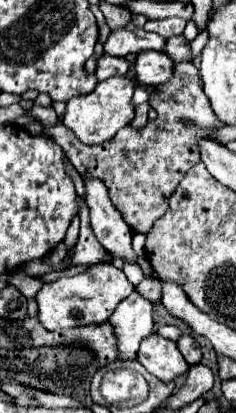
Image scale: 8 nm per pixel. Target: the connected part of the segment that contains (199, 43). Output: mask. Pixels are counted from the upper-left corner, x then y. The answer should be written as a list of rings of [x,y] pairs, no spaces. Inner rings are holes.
[[[207,30],[202,31],[197,35],[197,37],[191,43],[192,57],[195,59],[202,52],[202,49],[205,47],[208,42],[209,35]]]

